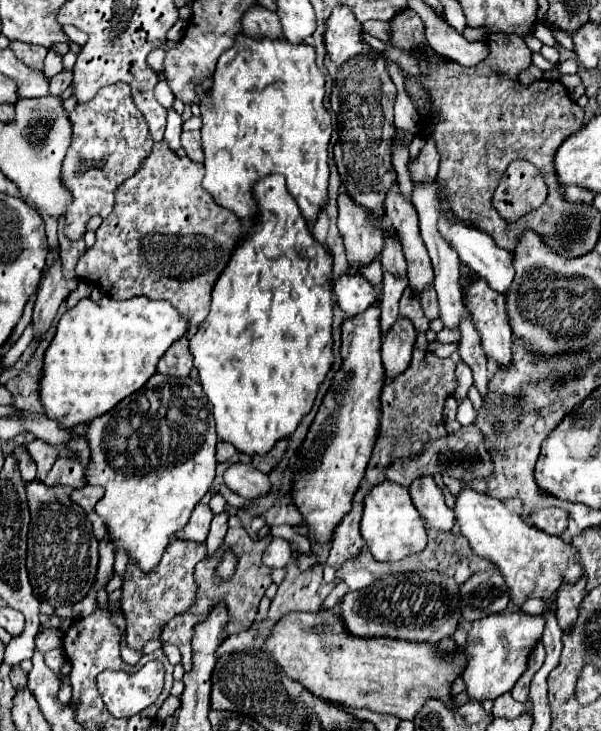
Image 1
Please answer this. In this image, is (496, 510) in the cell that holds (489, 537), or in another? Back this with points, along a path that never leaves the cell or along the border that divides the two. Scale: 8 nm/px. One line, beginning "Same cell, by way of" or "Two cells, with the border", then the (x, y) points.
Same cell, by way of (493, 524)

